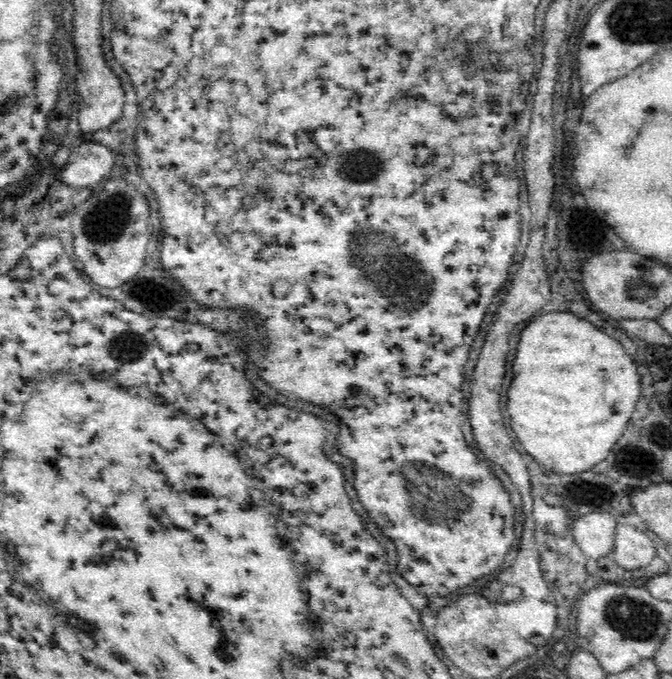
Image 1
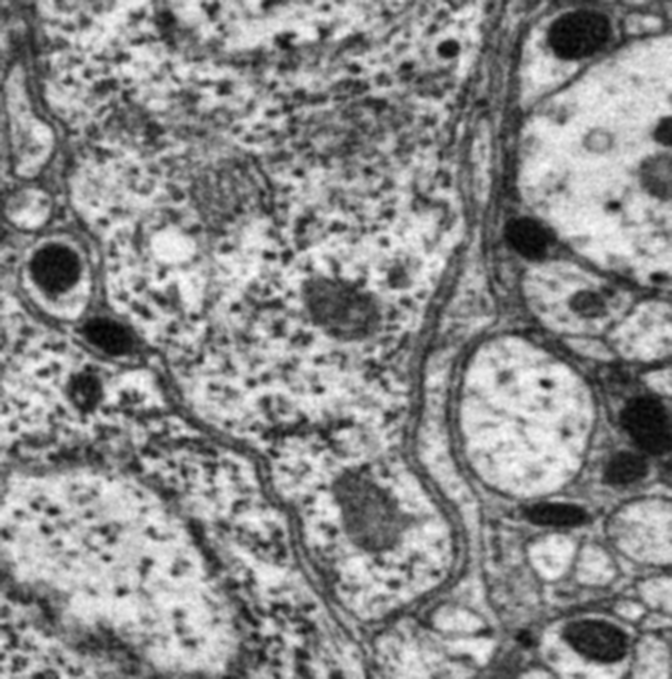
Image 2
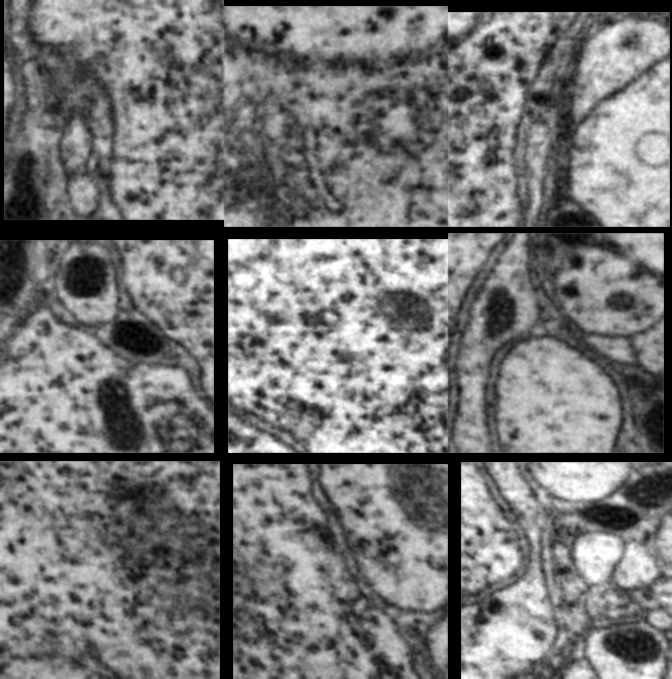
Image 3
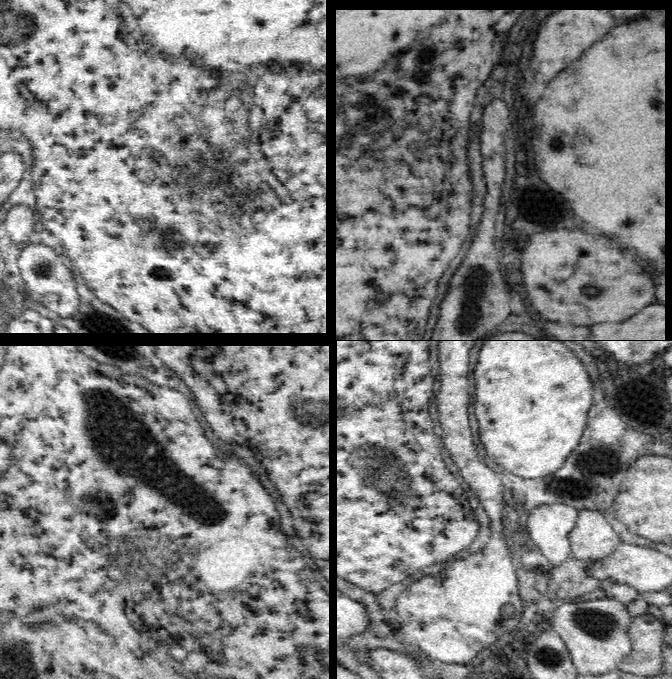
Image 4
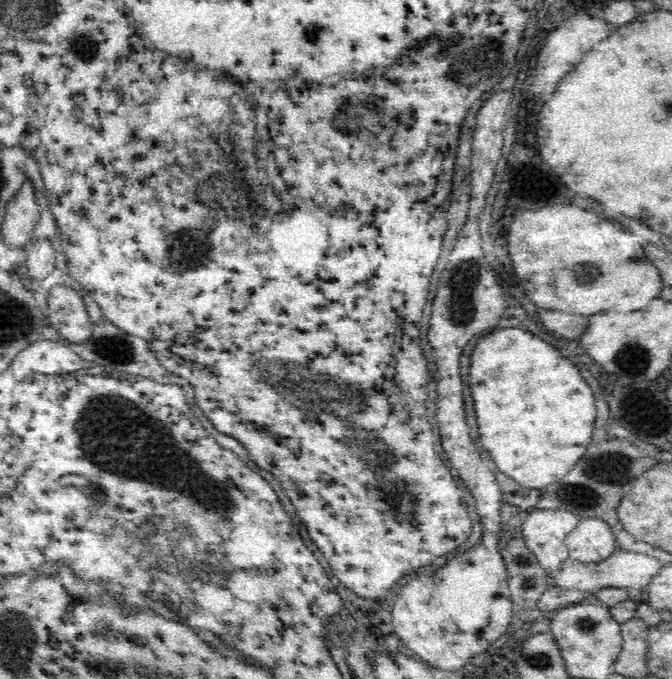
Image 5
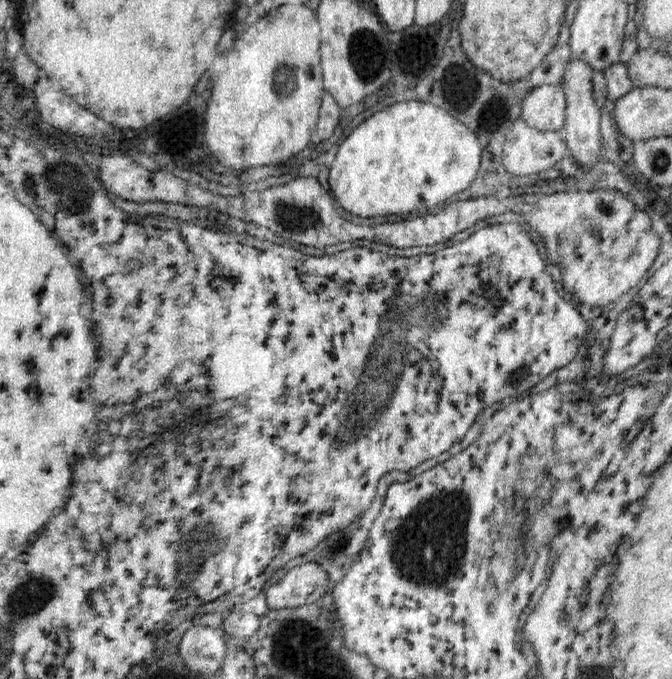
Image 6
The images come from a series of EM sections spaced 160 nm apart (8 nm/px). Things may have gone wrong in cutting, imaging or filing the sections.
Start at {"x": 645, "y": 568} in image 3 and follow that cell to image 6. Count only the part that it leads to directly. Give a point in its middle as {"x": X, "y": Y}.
{"x": 543, "y": 108}

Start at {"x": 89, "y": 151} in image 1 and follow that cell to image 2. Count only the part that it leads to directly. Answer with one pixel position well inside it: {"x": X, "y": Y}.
{"x": 29, "y": 209}

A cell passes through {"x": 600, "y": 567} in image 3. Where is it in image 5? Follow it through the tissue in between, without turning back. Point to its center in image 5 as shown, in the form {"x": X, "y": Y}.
{"x": 545, "y": 532}

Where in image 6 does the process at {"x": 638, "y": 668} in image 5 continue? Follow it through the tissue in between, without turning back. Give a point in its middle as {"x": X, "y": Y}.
{"x": 648, "y": 69}

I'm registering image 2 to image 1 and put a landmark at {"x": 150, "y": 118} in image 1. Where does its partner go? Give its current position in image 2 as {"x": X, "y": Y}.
{"x": 96, "y": 158}

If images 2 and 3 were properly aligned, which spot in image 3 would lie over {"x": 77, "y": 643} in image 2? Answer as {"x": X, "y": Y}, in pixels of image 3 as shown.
{"x": 111, "y": 631}

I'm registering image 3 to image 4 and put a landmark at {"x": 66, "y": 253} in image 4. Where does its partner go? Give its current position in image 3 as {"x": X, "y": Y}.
{"x": 108, "y": 269}

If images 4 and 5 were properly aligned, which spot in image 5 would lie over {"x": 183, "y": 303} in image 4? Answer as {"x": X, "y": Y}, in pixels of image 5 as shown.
{"x": 195, "y": 313}

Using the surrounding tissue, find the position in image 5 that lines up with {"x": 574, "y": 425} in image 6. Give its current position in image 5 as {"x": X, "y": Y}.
{"x": 272, "y": 588}

